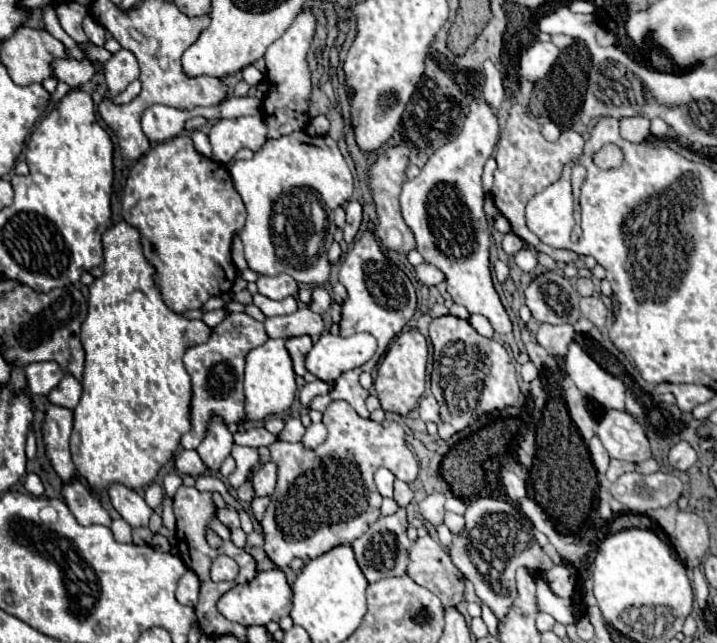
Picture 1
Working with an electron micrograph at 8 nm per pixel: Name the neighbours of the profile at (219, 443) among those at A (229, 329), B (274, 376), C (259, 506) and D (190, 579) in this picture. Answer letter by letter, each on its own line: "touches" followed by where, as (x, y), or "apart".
A: touches (208, 428)
B: apart
C: apart
D: apart

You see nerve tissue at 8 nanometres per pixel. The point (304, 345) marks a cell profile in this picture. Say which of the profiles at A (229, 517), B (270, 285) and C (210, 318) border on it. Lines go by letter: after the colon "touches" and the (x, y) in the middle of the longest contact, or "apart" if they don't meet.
A: apart
B: apart
C: apart

